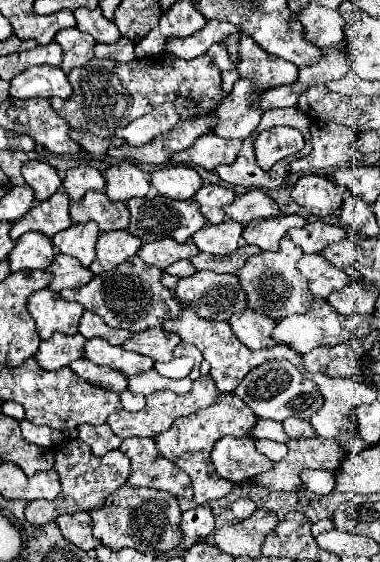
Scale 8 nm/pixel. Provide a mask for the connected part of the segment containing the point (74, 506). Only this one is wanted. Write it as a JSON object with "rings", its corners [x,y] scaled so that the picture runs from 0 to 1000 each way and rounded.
{"rings":[[[168,781],[158,792],[168,792],[168,795],[147,810],[147,838],[163,856],[163,874],[142,891],[100,888],[100,891],[79,891],[68,899],[63,916],[79,934],[105,938],[105,934],[121,934],[126,927],[147,923],[163,913],[205,913],[205,909],[237,909],[247,902],[263,902],[263,899],[274,899],[274,888],[295,874],[305,874],[316,863],[326,863],[342,845],[342,820],[311,799],[289,802],[274,813],[247,813],[242,802],[211,781],[189,781],[189,785]]]}

